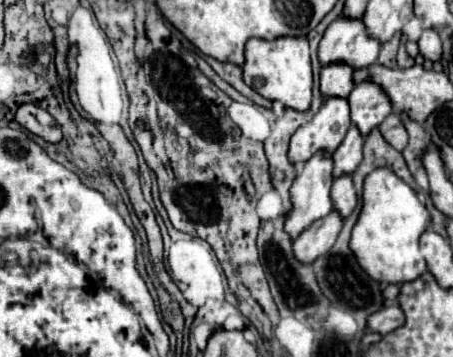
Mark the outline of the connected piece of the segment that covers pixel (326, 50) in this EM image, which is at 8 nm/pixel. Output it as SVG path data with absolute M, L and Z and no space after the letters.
M337 17L323 33L317 55L321 67L327 67L327 63L351 63L351 67L363 69L377 63L379 47L377 39L367 37L361 19Z

